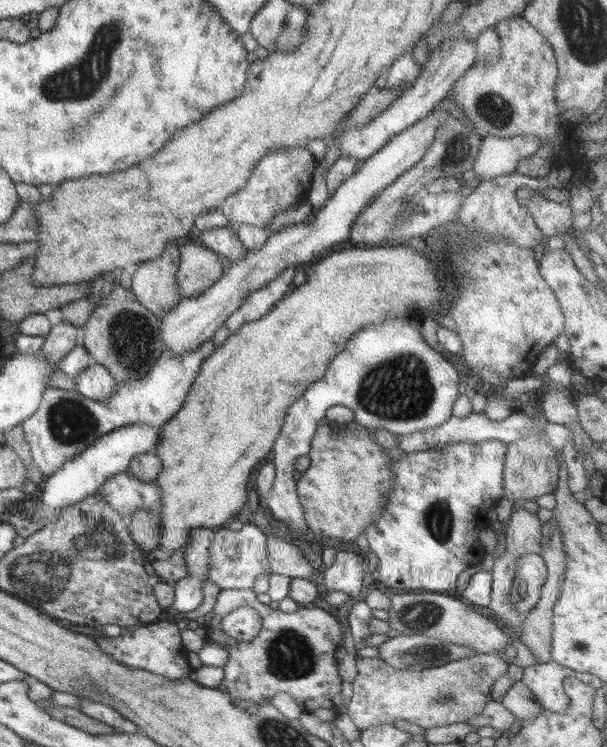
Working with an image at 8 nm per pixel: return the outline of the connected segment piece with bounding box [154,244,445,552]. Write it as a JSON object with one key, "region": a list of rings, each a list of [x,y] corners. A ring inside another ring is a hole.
{"region":[[[409,244],[402,245],[389,245],[379,246],[375,248],[362,248],[355,247],[351,249],[342,249],[341,252],[333,250],[329,256],[326,256],[320,262],[313,262],[312,272],[307,275],[305,284],[300,287],[296,287],[290,294],[288,294],[281,302],[278,302],[273,310],[270,310],[265,317],[257,319],[255,322],[250,322],[248,325],[242,326],[240,331],[234,334],[229,334],[228,341],[220,347],[216,347],[213,354],[208,356],[200,371],[196,375],[196,379],[192,383],[184,404],[178,410],[178,413],[168,421],[159,430],[160,439],[158,439],[158,445],[156,445],[156,454],[158,458],[162,460],[162,470],[156,480],[158,490],[160,490],[160,496],[162,496],[162,507],[160,507],[160,520],[162,524],[162,531],[160,531],[160,543],[158,543],[158,550],[168,552],[168,550],[178,550],[188,546],[190,544],[190,534],[192,530],[196,528],[210,528],[216,529],[227,525],[233,519],[236,514],[242,508],[246,502],[247,486],[250,472],[260,460],[266,458],[268,453],[274,447],[274,441],[276,437],[280,435],[284,416],[287,414],[288,405],[296,401],[296,398],[304,394],[304,390],[308,388],[313,382],[324,377],[326,369],[330,365],[330,362],[340,352],[345,350],[346,342],[358,333],[360,330],[373,326],[374,324],[380,324],[382,322],[399,320],[404,316],[406,319],[410,316],[412,311],[421,310],[425,314],[435,313],[436,308],[439,307],[439,299],[445,297],[445,291],[440,282],[438,282],[438,273],[444,276],[444,271],[440,267],[440,264],[436,263],[432,258],[426,258],[420,250],[416,250]]]}

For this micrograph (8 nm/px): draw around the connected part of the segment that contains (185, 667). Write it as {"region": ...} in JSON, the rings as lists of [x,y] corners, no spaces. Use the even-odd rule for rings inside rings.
{"region":[[[174,620],[124,627],[118,637],[94,636],[94,638],[104,653],[133,669],[147,670],[171,679],[192,677],[193,670],[188,664],[188,650],[183,645],[181,630]]]}

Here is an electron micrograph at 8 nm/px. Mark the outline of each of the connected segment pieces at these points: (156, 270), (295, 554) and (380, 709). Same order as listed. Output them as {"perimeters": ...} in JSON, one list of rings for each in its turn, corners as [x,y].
{"perimeters":[[[[172,242],[158,258],[141,262],[132,276],[131,292],[159,320],[182,300],[175,284],[179,264],[179,247]]],[[[266,536],[269,566],[273,576],[276,574],[288,578],[306,578],[310,582],[321,583],[321,567],[310,564],[299,545],[284,541],[277,536]]],[[[477,653],[427,669],[396,669],[378,657],[356,657],[357,675],[347,714],[360,731],[380,723],[410,722],[428,729],[466,722],[492,701],[492,685],[508,672],[509,662],[496,654]]]]}

